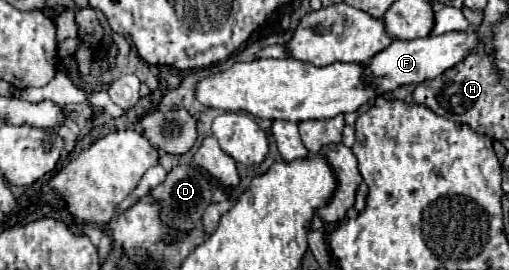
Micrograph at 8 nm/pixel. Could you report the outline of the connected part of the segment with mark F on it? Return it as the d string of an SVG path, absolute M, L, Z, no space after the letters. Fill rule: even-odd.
M446 32L440 36L426 36L418 40L394 40L382 54L376 54L370 62L366 62L366 82L382 92L392 92L404 84L420 84L424 80L438 78L448 68L462 62L468 54L478 50L480 46L478 32Z

